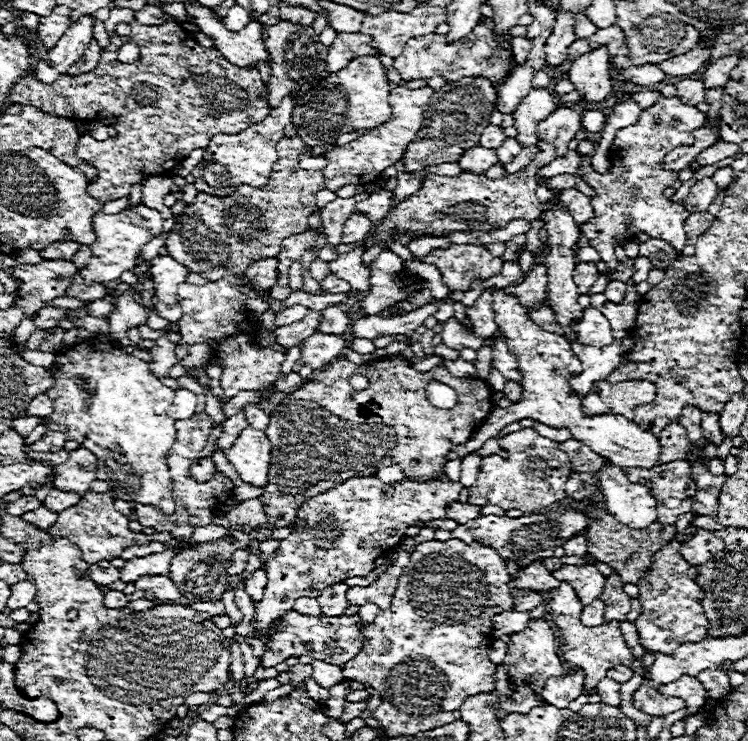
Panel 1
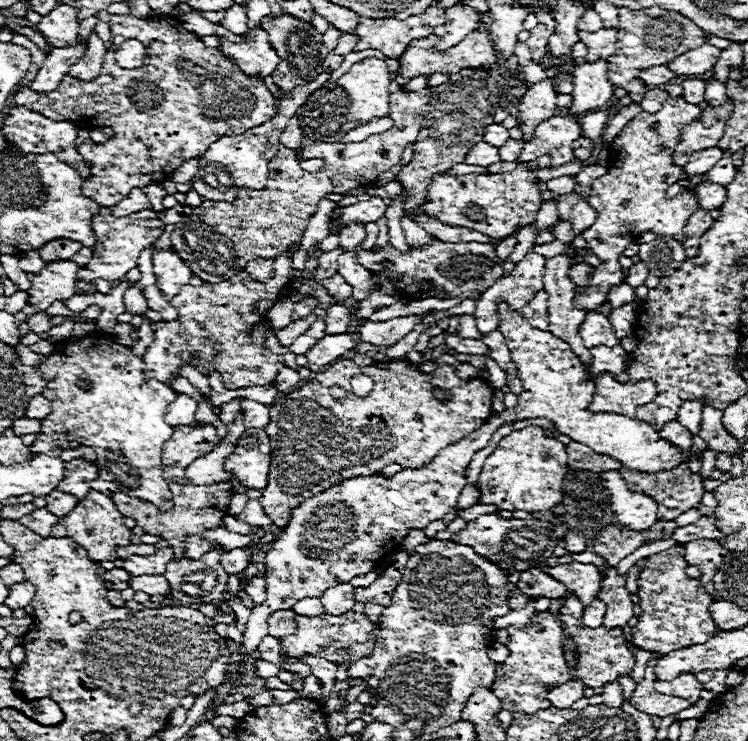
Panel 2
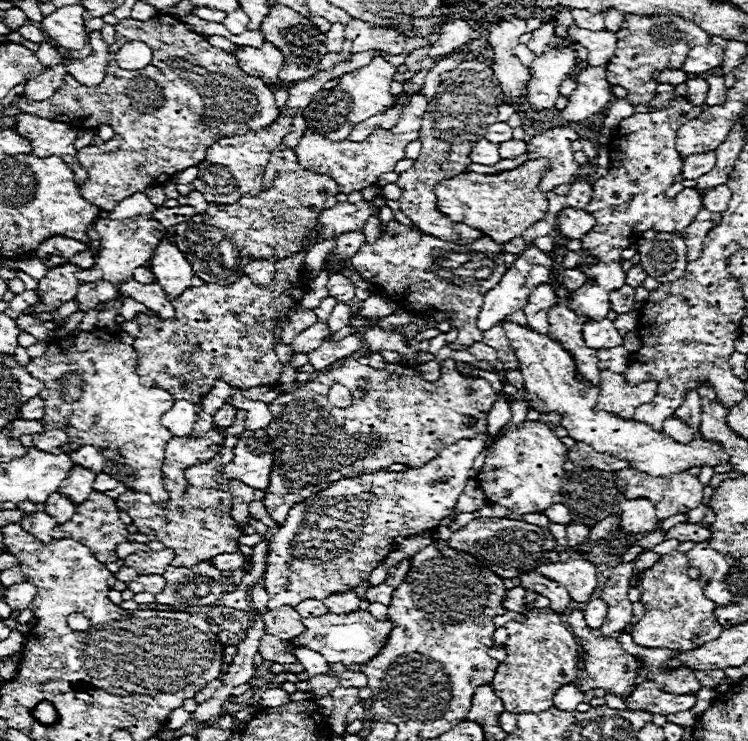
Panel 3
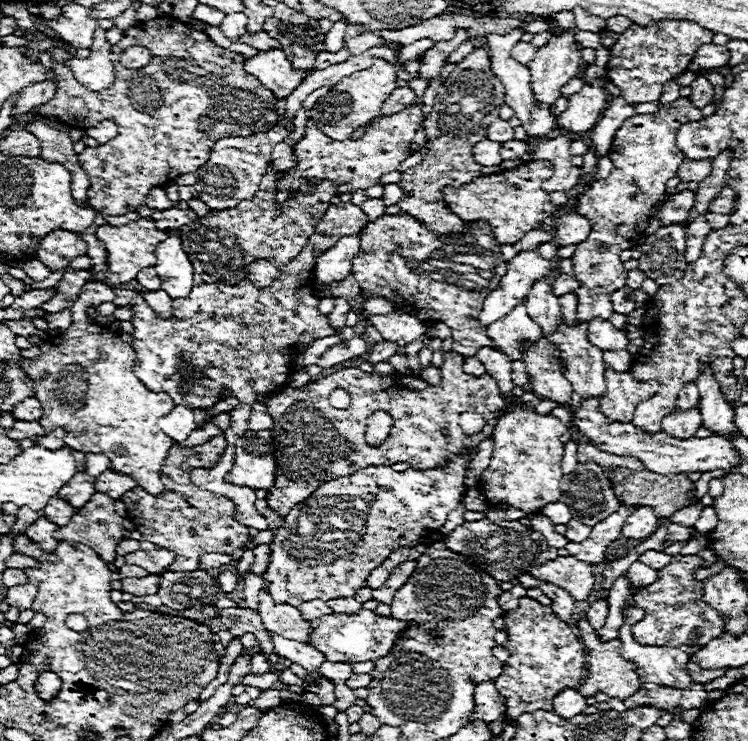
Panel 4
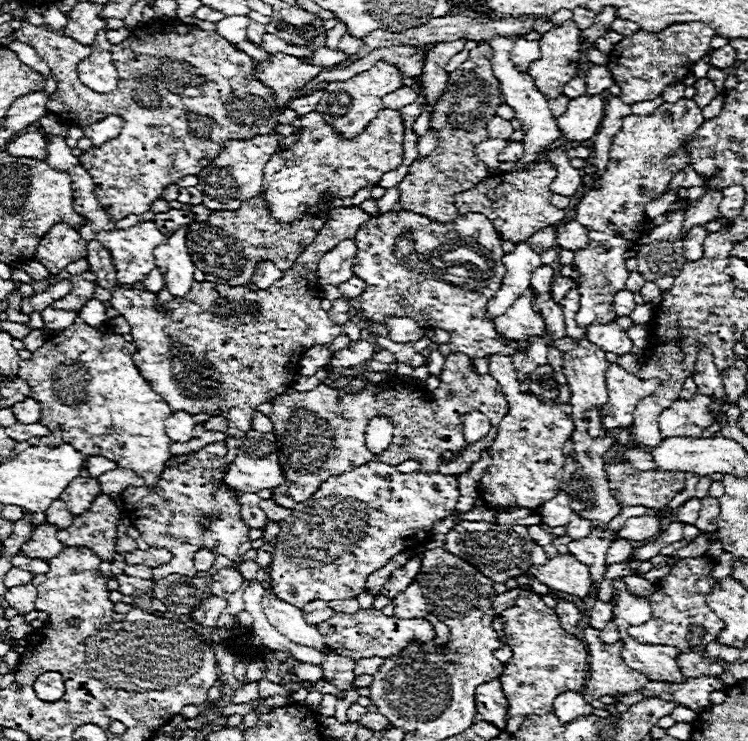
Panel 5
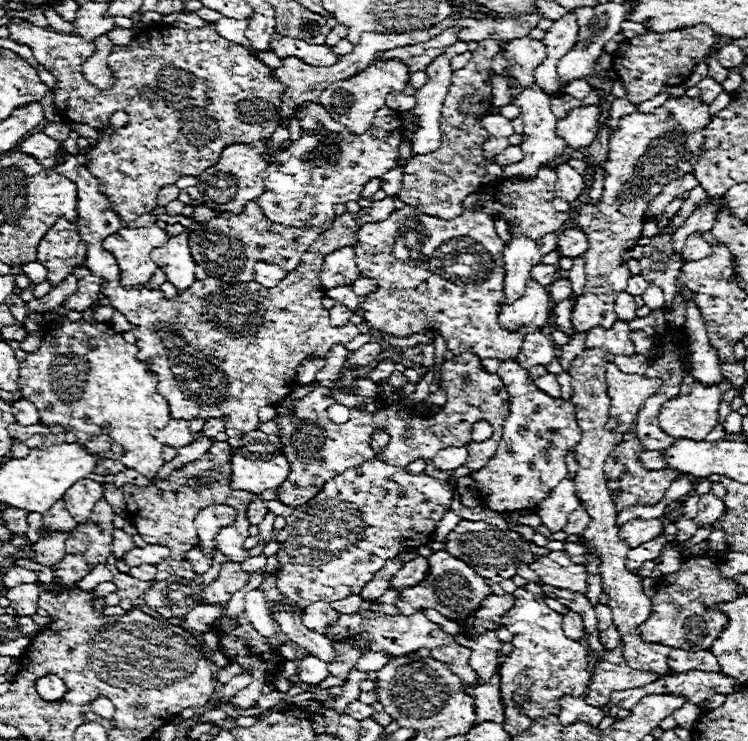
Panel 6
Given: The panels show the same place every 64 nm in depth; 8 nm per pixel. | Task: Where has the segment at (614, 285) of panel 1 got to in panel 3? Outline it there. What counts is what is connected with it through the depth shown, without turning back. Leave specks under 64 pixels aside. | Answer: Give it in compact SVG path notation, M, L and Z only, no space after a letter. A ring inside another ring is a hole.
M624 286L624 288L616 290L616 292L612 292L610 304L612 304L612 310L618 312L618 314L630 312L634 308L634 288Z

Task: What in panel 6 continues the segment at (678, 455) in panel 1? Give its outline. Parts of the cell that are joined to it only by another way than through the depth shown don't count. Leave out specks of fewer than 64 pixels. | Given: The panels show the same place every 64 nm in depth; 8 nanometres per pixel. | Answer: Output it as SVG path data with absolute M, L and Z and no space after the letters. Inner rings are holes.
M722 378L718 384L712 386L704 386L702 382L694 382L690 394L684 396L676 396L672 400L666 400L660 408L660 428L664 428L664 432L668 432L668 436L672 438L692 438L692 440L704 440L706 434L710 434L710 430L716 426L718 422L718 412L720 412L720 402L724 392L732 390L732 382Z

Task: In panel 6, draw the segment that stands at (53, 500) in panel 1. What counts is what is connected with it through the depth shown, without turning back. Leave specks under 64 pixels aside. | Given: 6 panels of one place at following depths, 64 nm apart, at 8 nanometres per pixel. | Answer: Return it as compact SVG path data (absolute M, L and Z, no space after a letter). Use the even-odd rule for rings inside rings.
M64 500L56 502L56 506L46 512L42 522L44 522L44 530L48 532L72 532L72 528L76 528L76 520L66 510Z

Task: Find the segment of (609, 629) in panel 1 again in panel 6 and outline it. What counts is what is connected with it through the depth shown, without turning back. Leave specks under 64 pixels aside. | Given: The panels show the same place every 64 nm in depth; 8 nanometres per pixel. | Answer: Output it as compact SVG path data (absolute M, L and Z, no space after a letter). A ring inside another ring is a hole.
M622 644L614 650L606 650L604 658L596 662L592 684L588 686L586 700L592 706L606 706L610 700L610 694L614 690L630 690L630 688L642 688L650 682L656 682L660 676L654 672L642 672L628 666L628 662L622 656Z

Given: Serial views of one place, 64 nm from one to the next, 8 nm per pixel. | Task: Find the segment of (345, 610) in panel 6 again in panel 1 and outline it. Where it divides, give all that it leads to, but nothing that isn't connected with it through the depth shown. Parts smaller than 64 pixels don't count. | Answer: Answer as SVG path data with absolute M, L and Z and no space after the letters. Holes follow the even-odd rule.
M342 582L324 588L324 592L318 596L320 606L322 606L322 614L324 616L342 616L344 610L350 606L346 592L348 592L348 586Z

